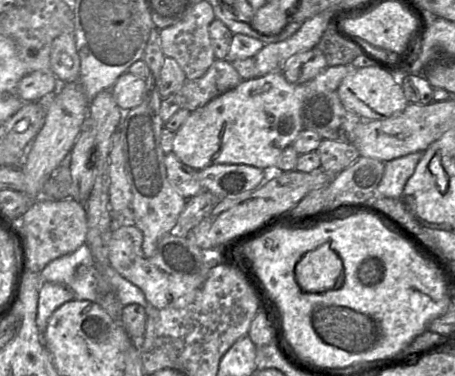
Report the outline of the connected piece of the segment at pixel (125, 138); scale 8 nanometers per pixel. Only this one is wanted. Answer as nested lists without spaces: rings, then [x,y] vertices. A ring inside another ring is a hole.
[[[155,28],[149,37],[143,56],[149,68],[144,99],[139,106],[123,113],[118,129],[132,193],[128,222],[142,232],[142,249],[146,257],[155,254],[158,242],[164,235],[176,231],[178,218],[186,205],[186,199],[175,190],[167,178],[165,154],[161,148],[161,134],[165,123],[160,116],[162,98],[159,94],[159,86],[164,58],[159,29]]]

